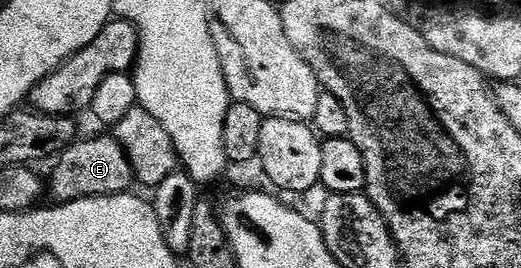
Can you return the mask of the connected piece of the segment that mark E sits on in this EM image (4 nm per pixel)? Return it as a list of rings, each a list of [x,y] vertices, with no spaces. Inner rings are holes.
[[[112,135],[92,137],[89,141],[77,139],[59,154],[56,162],[52,178],[47,178],[46,181],[47,192],[52,192],[51,200],[56,203],[81,201],[91,197],[113,197],[119,193],[128,193],[131,185],[134,185],[133,169],[127,151]]]

